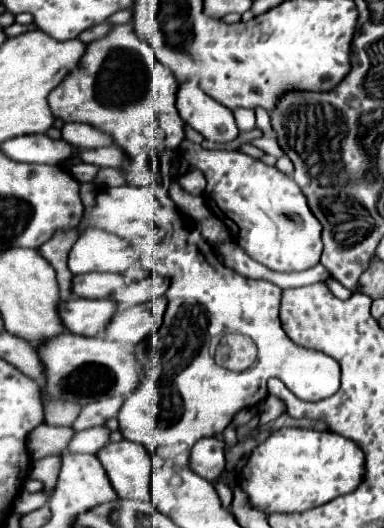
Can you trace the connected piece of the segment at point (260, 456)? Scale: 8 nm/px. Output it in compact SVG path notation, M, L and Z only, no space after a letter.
M281 428L275 430L253 454L247 462L247 468L238 473L238 485L251 496L251 504L255 508L263 508L263 512L299 512L293 508L315 508L327 504L329 500L353 492L365 474L365 454L351 440L335 434L335 432L317 432L311 428Z

